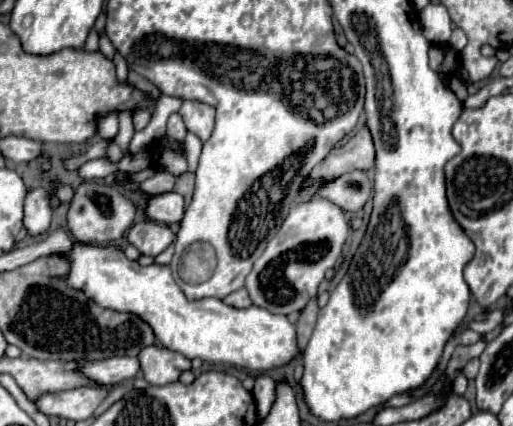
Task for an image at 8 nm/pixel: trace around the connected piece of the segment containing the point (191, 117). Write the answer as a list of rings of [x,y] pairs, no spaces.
[[[183,101],[179,115],[183,117],[187,131],[195,133],[201,141],[207,141],[215,121],[215,109],[211,105],[201,101]]]

